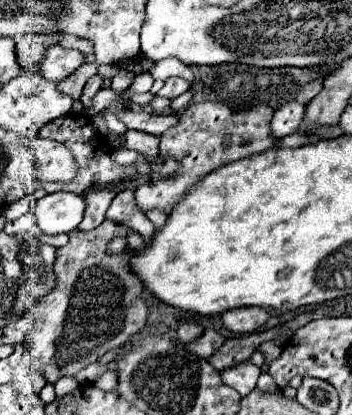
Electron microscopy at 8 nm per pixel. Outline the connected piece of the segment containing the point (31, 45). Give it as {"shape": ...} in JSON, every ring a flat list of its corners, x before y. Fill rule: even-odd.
{"shape":[[25,35,17,43,17,57,23,69,37,69,37,57,53,43,51,35]]}

